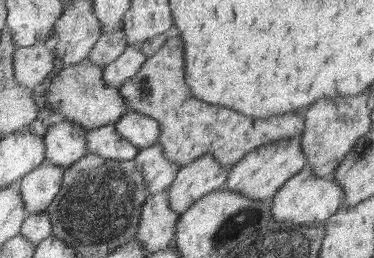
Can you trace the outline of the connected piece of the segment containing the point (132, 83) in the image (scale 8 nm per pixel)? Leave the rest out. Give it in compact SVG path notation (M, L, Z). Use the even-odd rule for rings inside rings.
M181 34L170 37L149 57L143 68L124 82L121 92L128 102L129 111L142 112L161 124L159 143L164 146L167 158L180 168L209 153L215 154L224 167L233 167L257 147L299 137L306 129L305 116L301 112L297 112L297 116L281 114L271 120L253 120L245 114L239 114L239 110L207 104L196 97L186 81L186 42Z

